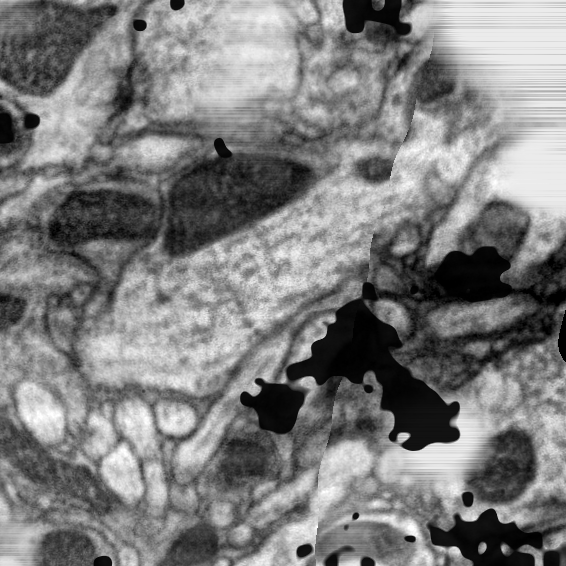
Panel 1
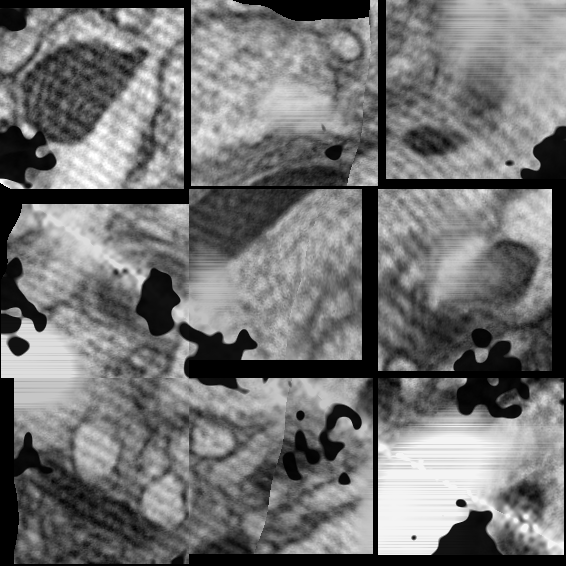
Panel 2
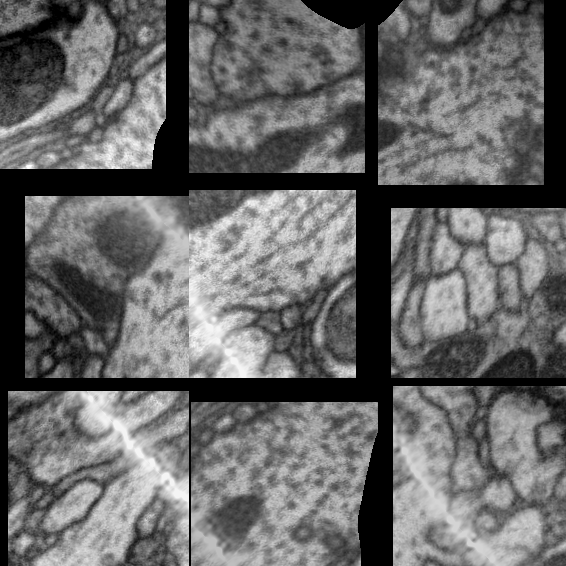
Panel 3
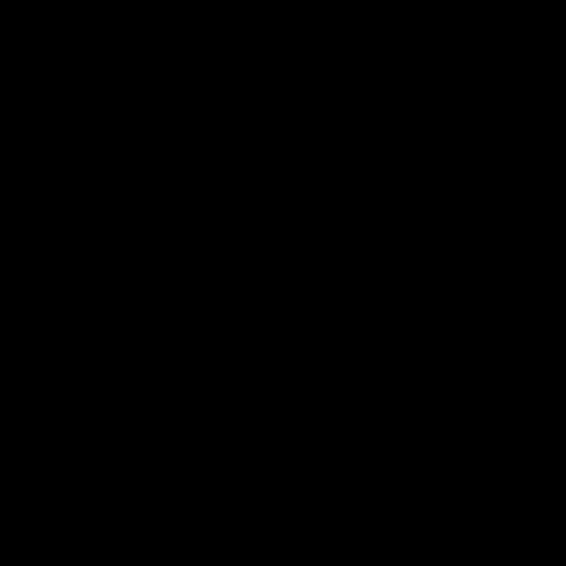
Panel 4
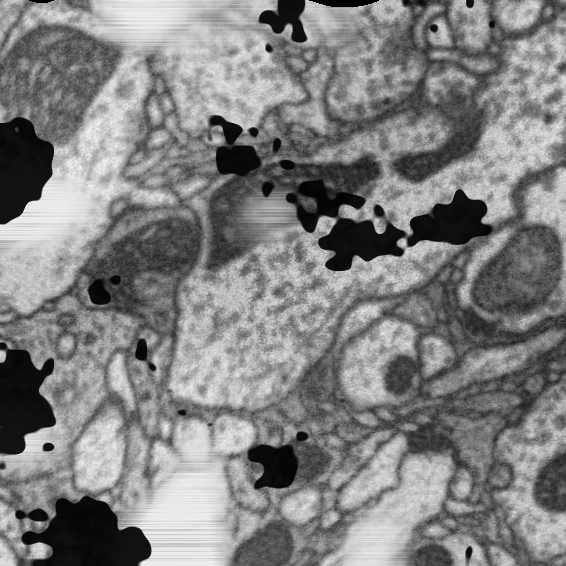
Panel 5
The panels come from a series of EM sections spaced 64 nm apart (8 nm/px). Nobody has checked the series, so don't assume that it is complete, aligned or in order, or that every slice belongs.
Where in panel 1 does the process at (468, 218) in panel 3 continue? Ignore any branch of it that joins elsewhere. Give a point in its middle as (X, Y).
(135, 422)

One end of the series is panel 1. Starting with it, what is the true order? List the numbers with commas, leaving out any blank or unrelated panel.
1, 2, 5, 3

